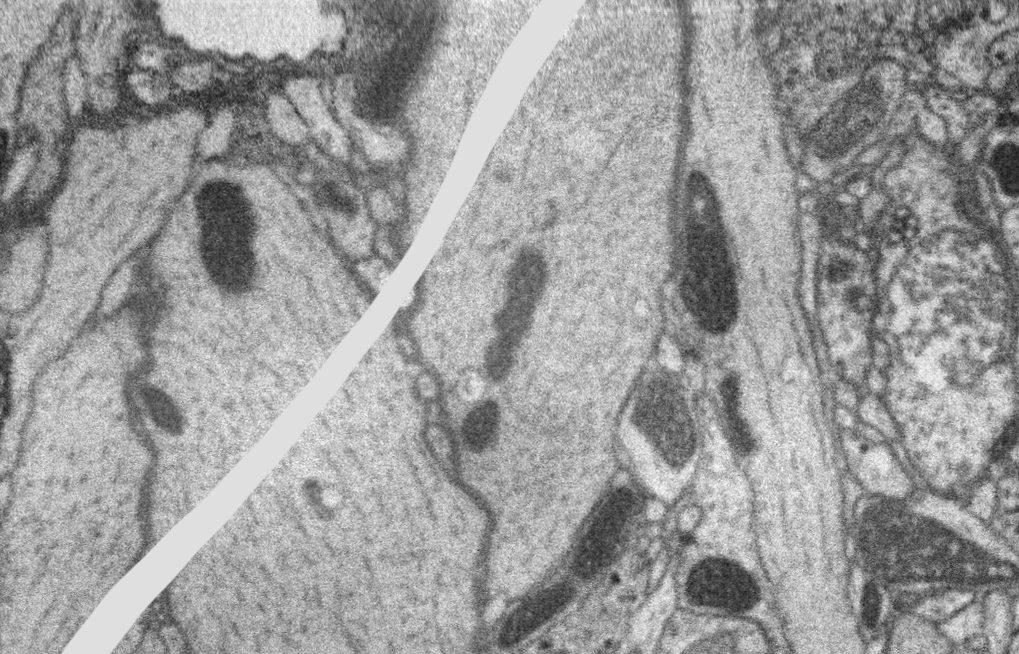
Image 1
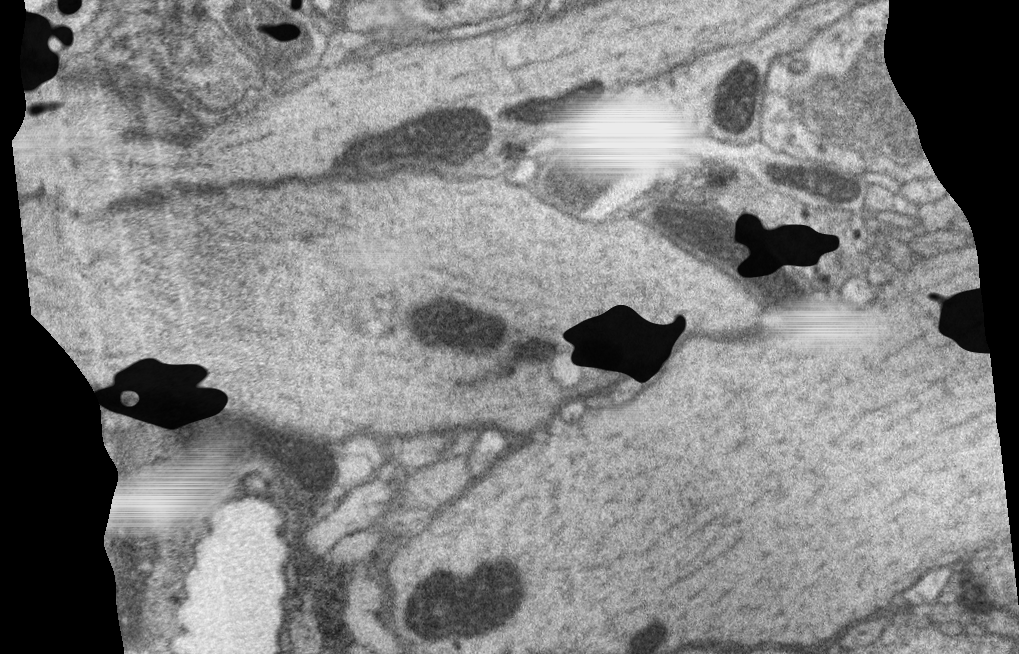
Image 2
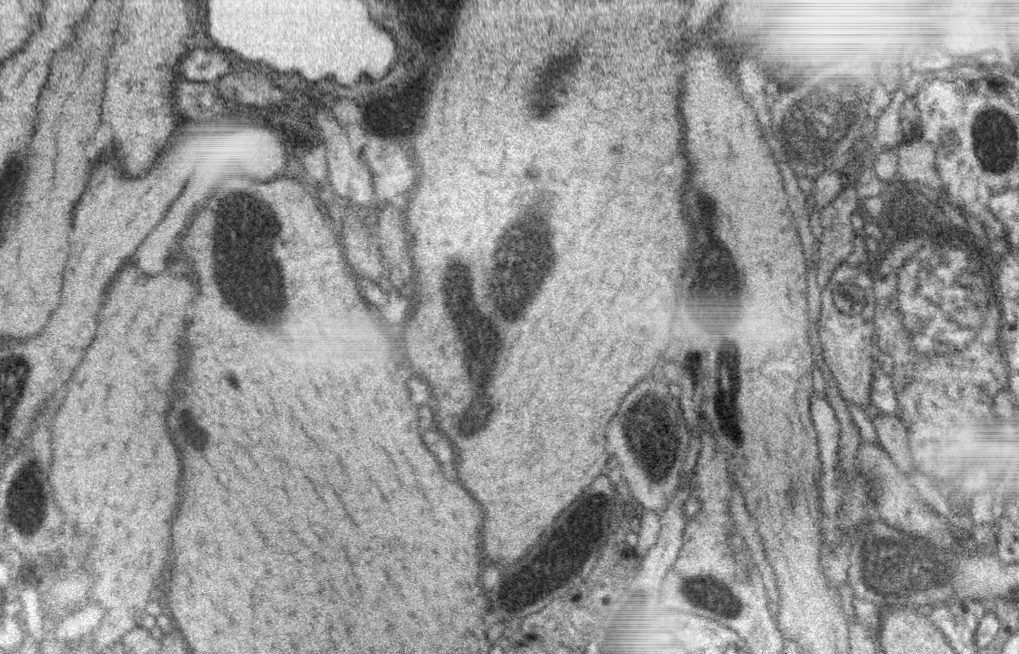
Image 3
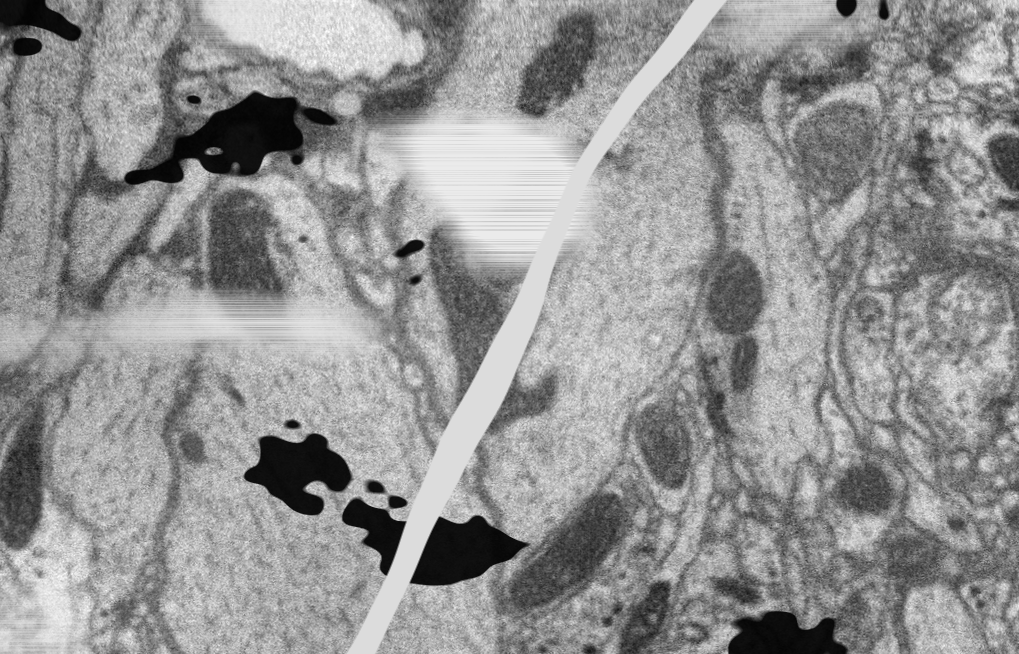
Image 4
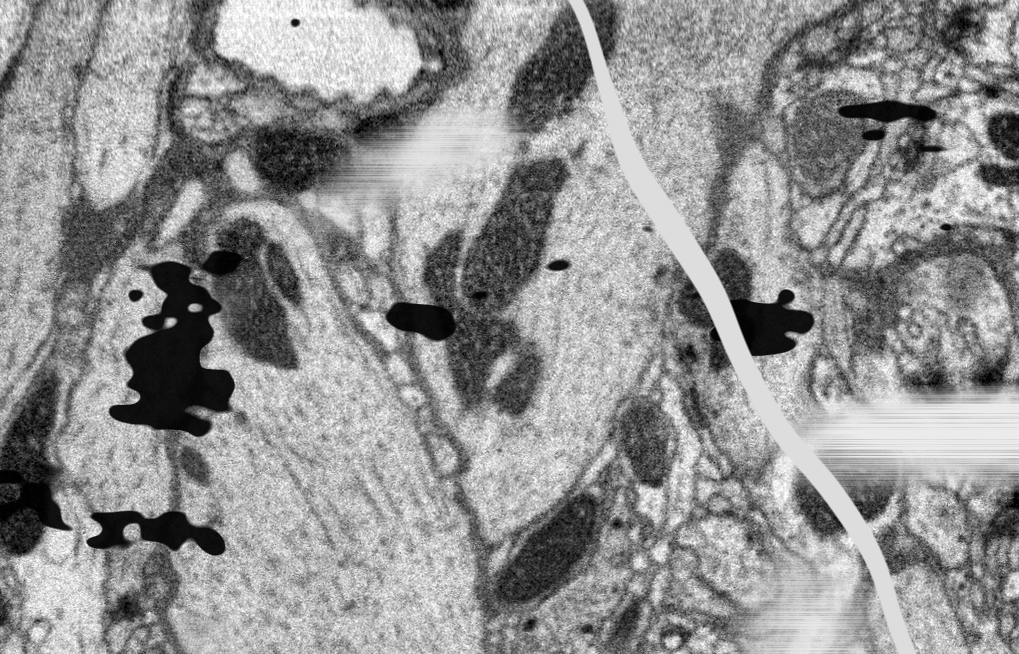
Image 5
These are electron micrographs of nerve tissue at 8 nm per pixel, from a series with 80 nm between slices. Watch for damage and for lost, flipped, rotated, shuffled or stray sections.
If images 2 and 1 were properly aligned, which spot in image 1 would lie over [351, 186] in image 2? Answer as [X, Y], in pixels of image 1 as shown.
[673, 189]

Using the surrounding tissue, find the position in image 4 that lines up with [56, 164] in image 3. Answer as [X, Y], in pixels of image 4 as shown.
[42, 162]

